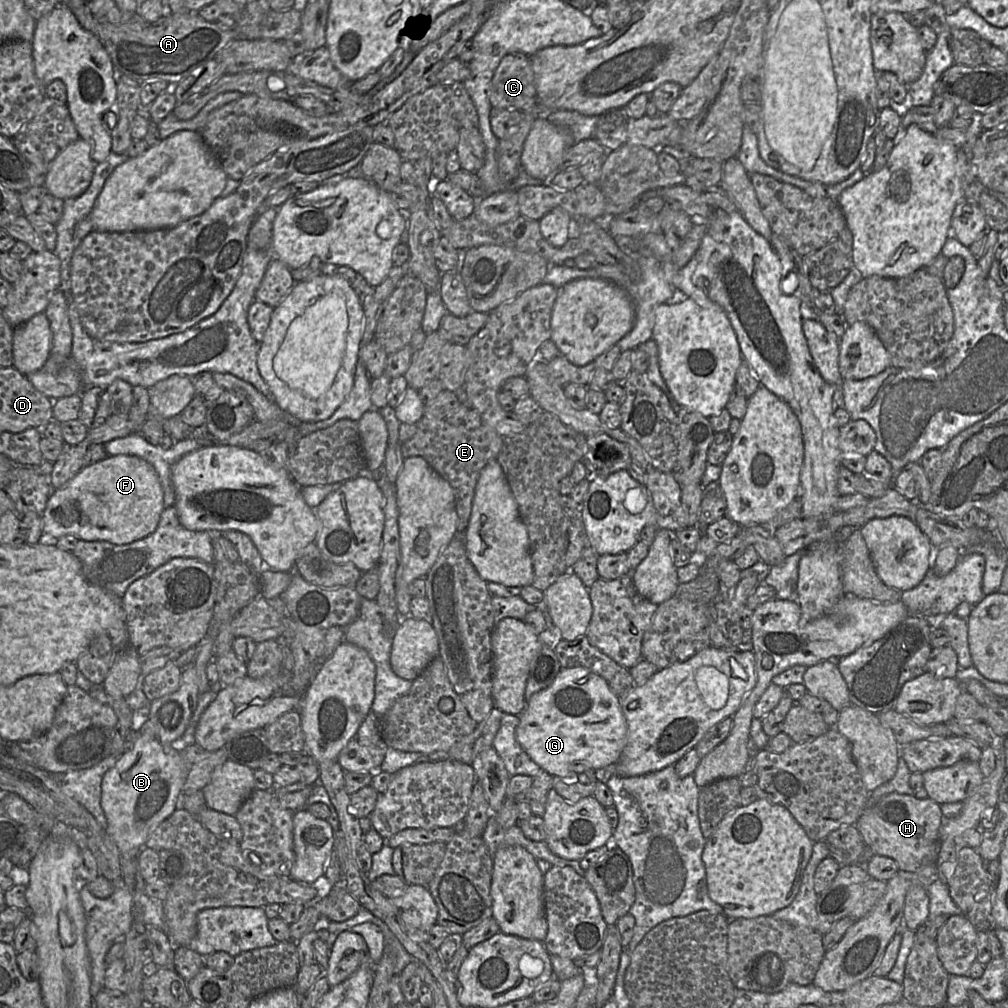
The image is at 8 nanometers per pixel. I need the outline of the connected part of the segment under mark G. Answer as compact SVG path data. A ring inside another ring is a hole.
M562 668L549 687L535 693L526 702L525 709L518 716L517 741L529 757L551 776L576 778L577 773L571 771L571 765L576 763L589 765L593 770L602 769L618 760L626 743L627 722L620 698L604 678L588 668Z

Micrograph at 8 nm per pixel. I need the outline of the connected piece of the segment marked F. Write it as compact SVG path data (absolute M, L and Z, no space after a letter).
M107 455L98 462L85 465L64 486L52 490L41 514L42 530L45 535L53 538L69 534L78 540L129 544L152 534L164 509L163 488L154 467L149 462L134 455Z

